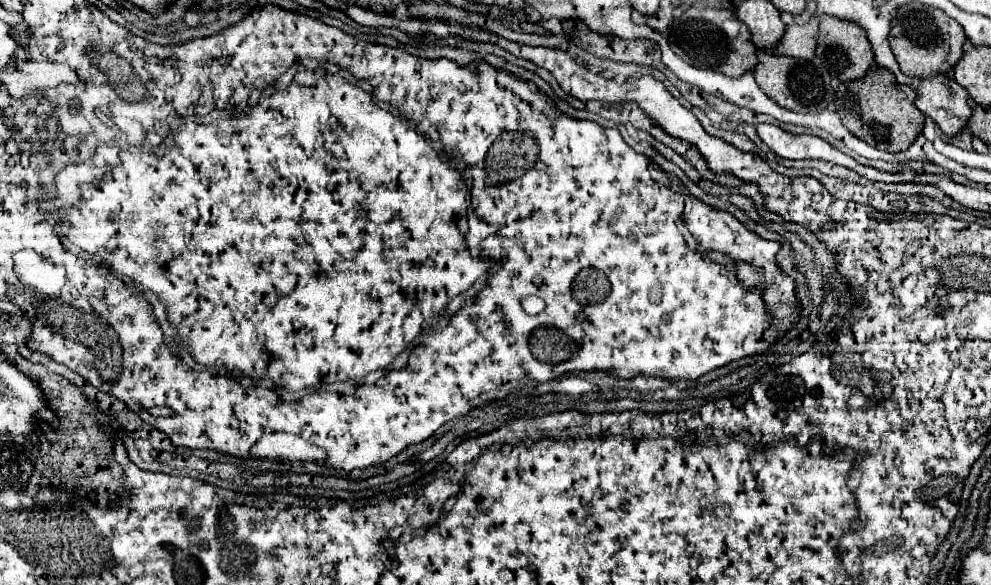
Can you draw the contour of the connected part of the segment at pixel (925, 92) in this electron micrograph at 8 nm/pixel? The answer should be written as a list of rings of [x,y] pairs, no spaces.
[[[936,74],[920,80],[916,92],[916,108],[930,116],[944,134],[954,136],[962,130],[972,110],[968,92],[950,74]]]

